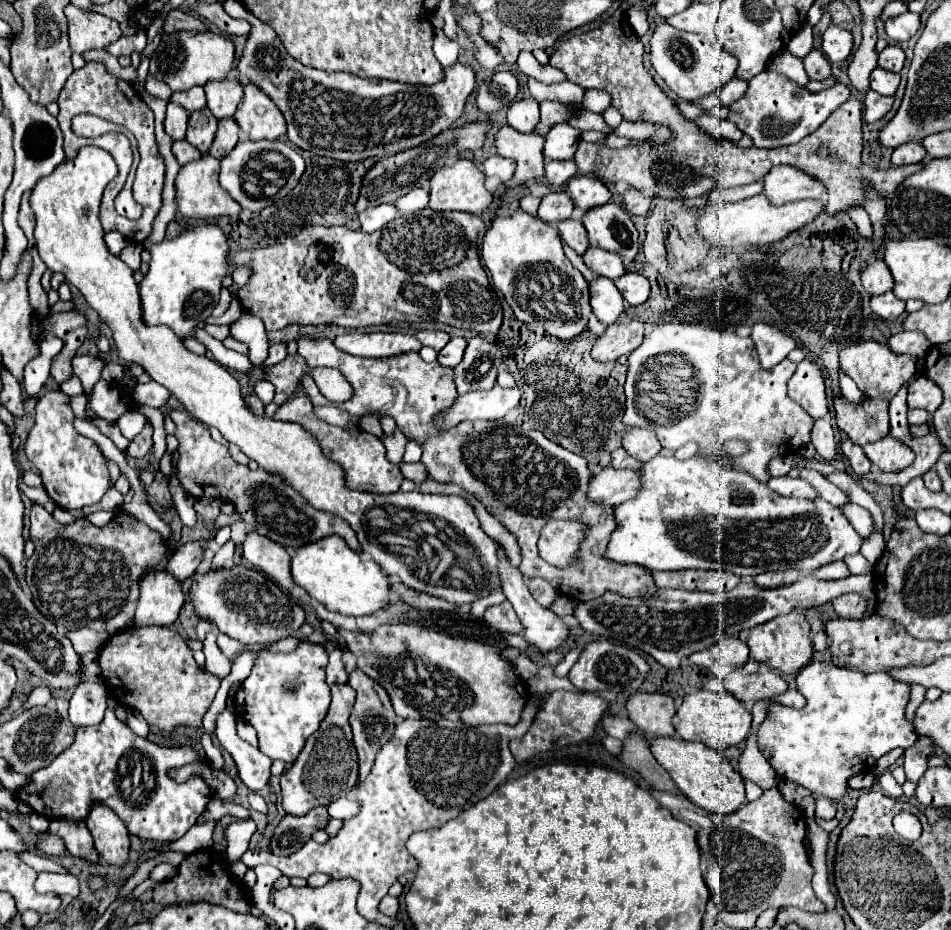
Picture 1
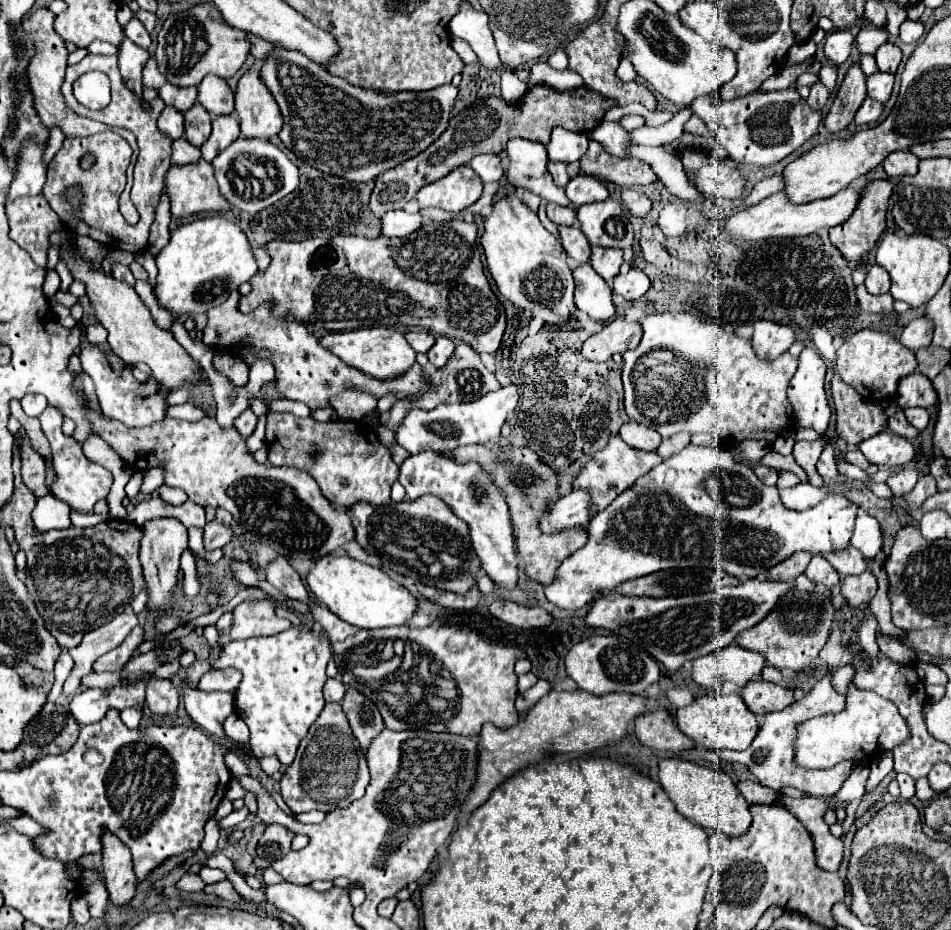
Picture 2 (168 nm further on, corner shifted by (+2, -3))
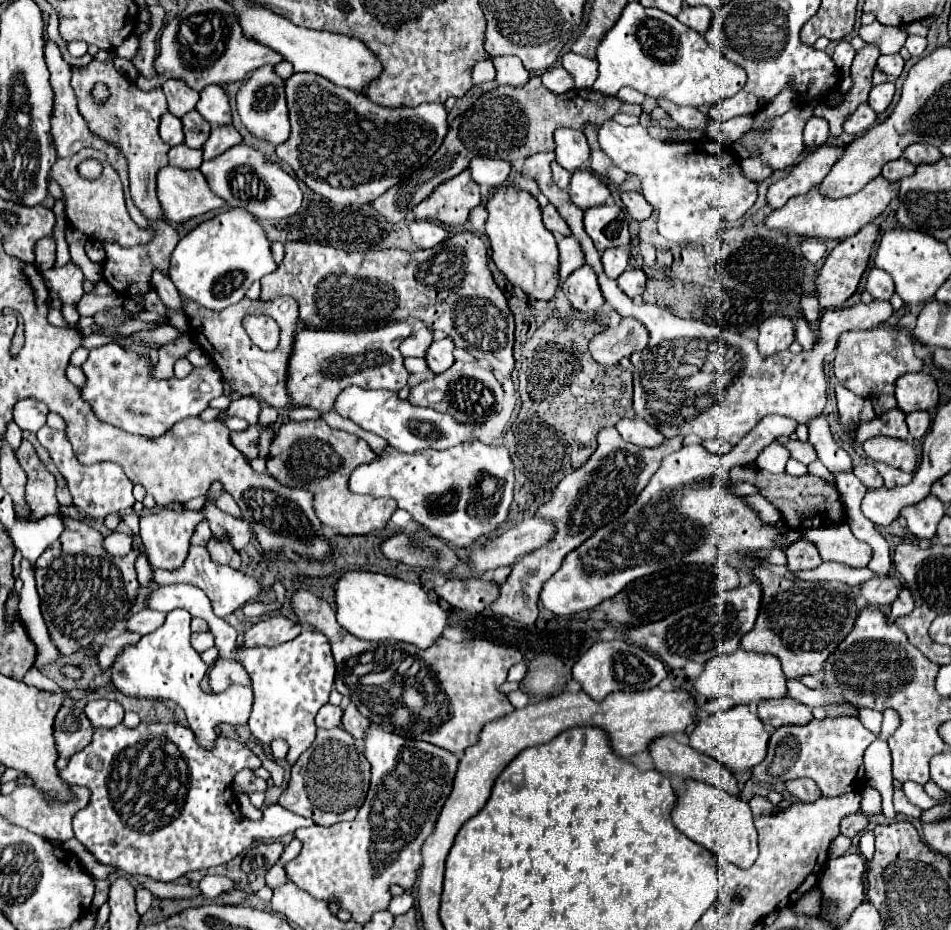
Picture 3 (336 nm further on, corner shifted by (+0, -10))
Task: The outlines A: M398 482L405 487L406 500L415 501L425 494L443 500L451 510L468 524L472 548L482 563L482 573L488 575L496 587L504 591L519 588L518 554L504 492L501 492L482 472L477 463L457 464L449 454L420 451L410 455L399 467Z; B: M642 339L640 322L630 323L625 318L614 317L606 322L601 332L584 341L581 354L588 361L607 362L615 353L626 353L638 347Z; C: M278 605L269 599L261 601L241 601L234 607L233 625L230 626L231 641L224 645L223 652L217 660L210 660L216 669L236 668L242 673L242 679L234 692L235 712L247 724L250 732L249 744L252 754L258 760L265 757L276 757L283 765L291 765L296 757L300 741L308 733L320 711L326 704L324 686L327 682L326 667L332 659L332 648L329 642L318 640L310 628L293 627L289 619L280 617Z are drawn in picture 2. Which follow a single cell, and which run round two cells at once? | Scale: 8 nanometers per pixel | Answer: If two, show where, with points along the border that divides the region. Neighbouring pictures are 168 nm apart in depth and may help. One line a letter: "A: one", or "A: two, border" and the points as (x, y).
A: one
B: one
C: two, border (292, 626), (268, 636), (253, 636), (231, 640)

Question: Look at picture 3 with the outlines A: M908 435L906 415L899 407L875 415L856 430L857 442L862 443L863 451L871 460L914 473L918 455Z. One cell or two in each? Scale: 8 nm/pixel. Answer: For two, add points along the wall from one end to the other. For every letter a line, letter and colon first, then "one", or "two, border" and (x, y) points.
A: two, border (907, 439), (881, 434), (869, 437), (861, 442)

